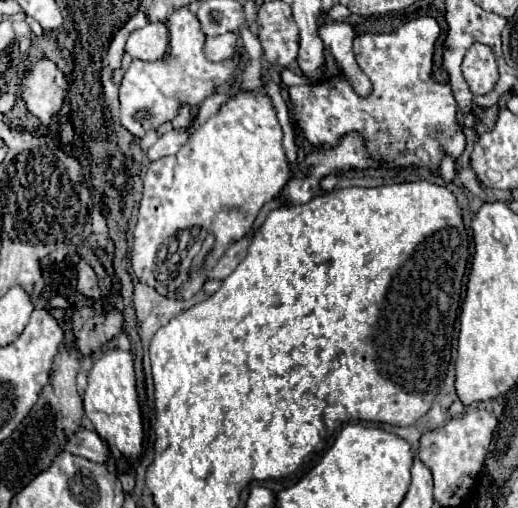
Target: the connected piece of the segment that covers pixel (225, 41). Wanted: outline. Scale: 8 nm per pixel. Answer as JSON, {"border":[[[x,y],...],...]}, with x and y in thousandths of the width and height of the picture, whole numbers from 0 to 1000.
{"border":[[[438,63],[431,71],[415,71],[415,75],[400,75],[396,79],[396,110],[407,122],[431,122],[454,110],[458,102],[458,71],[450,63]]]}

